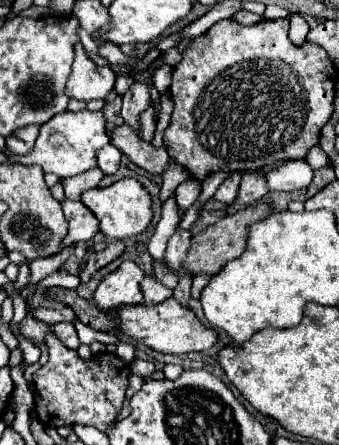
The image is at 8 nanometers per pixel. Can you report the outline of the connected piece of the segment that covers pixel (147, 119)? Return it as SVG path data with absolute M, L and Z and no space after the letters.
M154 107L148 108L142 116L142 124L144 124L144 140L150 142L152 136L154 136L154 130L156 130L156 122L154 122Z

